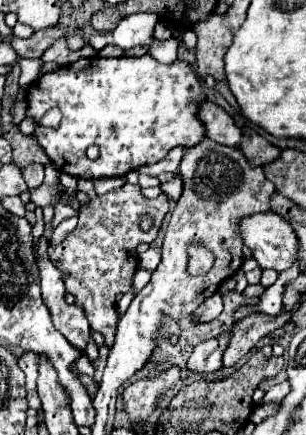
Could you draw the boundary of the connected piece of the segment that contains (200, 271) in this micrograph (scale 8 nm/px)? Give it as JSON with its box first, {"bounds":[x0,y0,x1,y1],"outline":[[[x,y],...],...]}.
{"bounds":[188,245,214,275],"outline":[[[194,245],[194,247],[188,249],[188,253],[190,253],[190,263],[188,263],[188,273],[190,275],[206,275],[212,269],[214,255],[208,249],[204,249],[200,245]]]}

